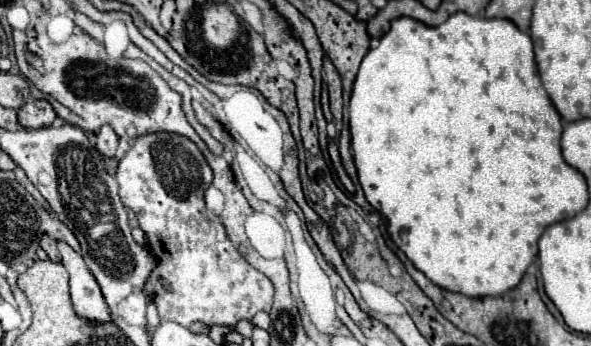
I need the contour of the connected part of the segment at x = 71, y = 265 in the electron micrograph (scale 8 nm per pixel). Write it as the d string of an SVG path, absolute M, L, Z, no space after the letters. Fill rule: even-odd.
M58 243L58 251L62 255L62 265L70 273L70 297L72 297L76 315L82 319L88 319L96 325L112 321L112 317L108 313L110 309L104 301L98 281L86 267L82 255L72 251L72 247L66 243Z

